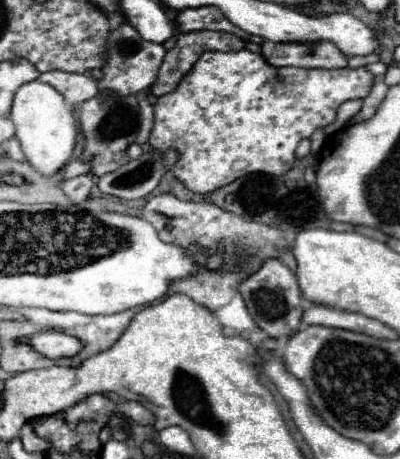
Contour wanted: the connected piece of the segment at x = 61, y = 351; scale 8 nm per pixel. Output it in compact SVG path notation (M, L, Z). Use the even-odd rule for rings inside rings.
M39 331L27 337L19 337L17 341L29 345L33 351L37 351L47 359L75 357L83 349L83 341L63 331Z

